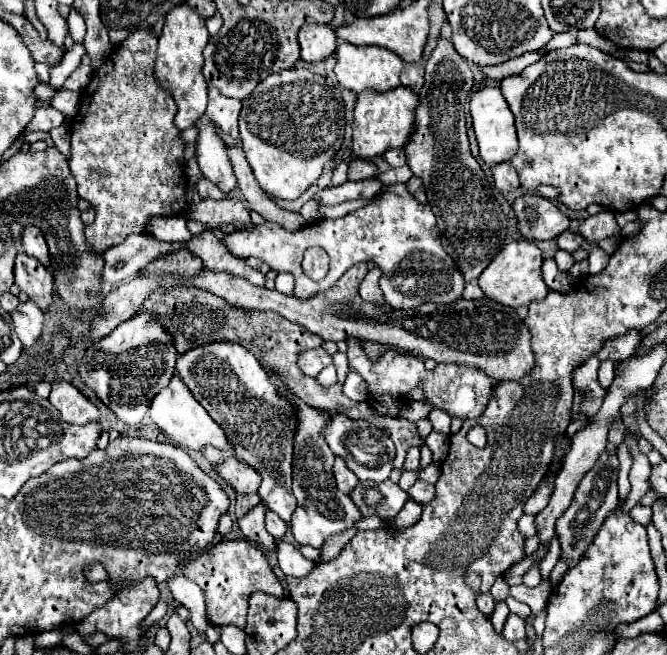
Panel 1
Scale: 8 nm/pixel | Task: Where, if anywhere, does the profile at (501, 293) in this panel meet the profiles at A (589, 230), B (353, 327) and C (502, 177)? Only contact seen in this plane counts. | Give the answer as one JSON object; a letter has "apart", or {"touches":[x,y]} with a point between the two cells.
{"A":"apart","B":{"touches":[500,303]},"C":"apart"}

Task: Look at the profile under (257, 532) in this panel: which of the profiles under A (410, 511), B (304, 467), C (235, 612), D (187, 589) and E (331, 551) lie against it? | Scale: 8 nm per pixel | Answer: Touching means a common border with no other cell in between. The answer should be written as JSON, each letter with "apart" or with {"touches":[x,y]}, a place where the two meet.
{"A":"apart","B":"apart","C":{"touches":[254,543]},"D":"apart","E":"apart"}

